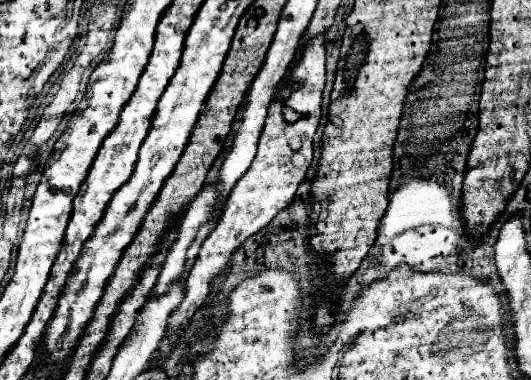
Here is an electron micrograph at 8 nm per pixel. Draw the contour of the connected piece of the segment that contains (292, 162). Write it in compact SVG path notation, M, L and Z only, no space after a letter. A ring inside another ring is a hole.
M316 38L316 42L312 42L312 46L304 50L304 58L300 58L300 66L292 70L292 78L300 82L300 90L292 90L288 98L274 98L270 102L266 124L264 124L264 130L258 142L258 154L252 166L240 178L240 182L236 182L236 186L232 188L232 194L226 200L218 226L210 232L210 236L204 240L200 248L194 268L190 270L190 276L186 280L184 302L178 306L178 310L168 320L168 330L166 330L166 338L160 344L160 354L166 354L172 350L172 344L178 340L178 332L188 324L192 314L200 308L200 304L208 296L212 278L216 278L226 268L232 254L244 244L246 238L254 236L258 230L268 226L270 220L292 202L298 190L298 184L304 180L308 166L312 162L312 138L314 138L314 132L322 116L320 106L322 106L322 90L326 82L324 50L326 50L326 38ZM284 106L300 114L300 118L294 124L288 124L284 120L282 116Z

